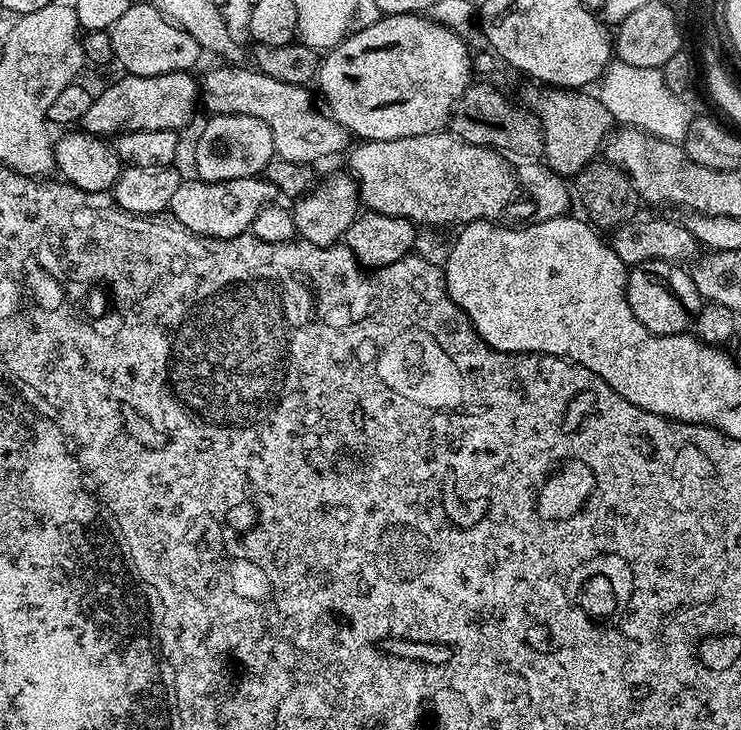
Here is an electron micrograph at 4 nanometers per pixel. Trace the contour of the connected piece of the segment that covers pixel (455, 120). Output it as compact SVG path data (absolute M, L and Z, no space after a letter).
M473 82L460 95L460 101L452 109L450 131L460 140L474 146L495 148L501 154L511 154L516 158L543 157L544 131L540 119L529 109L516 104L511 104L494 85Z

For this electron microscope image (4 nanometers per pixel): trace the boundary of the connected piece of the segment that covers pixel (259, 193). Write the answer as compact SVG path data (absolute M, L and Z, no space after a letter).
M262 176L238 178L230 181L210 183L197 178L183 179L171 199L171 217L186 226L196 236L232 240L245 235L257 217L259 210L279 199L273 183Z

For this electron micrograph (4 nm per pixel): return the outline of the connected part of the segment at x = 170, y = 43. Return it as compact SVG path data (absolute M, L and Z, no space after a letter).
M134 2L114 22L110 29L112 45L114 46L114 60L124 67L123 71L129 76L161 76L171 72L187 72L195 69L195 64L202 57L202 49L186 30L174 26L154 6L147 2Z

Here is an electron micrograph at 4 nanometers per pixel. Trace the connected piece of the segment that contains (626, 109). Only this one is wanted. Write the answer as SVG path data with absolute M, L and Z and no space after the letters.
M613 59L604 69L604 75L598 81L598 95L602 106L610 110L617 125L641 128L643 132L663 140L683 141L694 115L693 109L688 109L685 97L666 86L666 78L661 69L629 66L617 59Z

